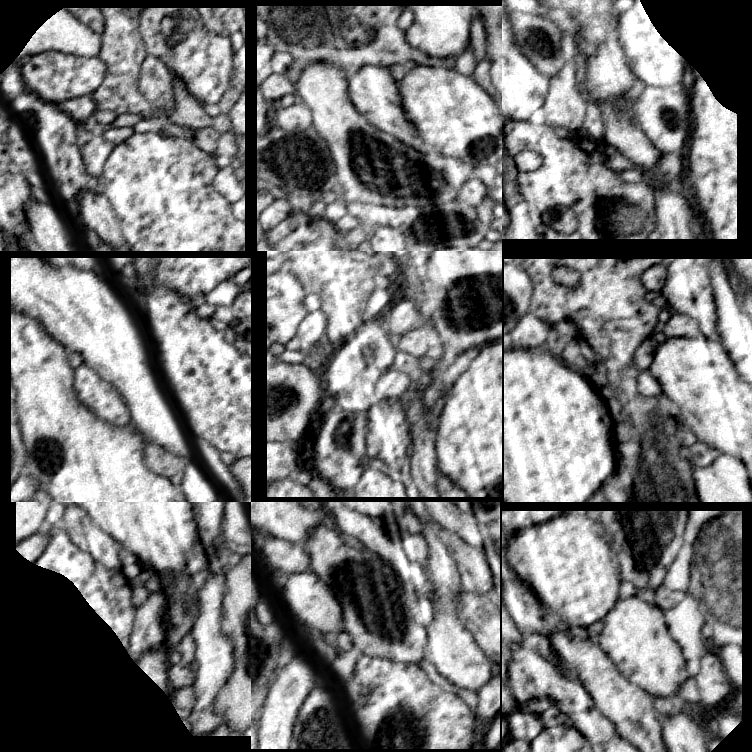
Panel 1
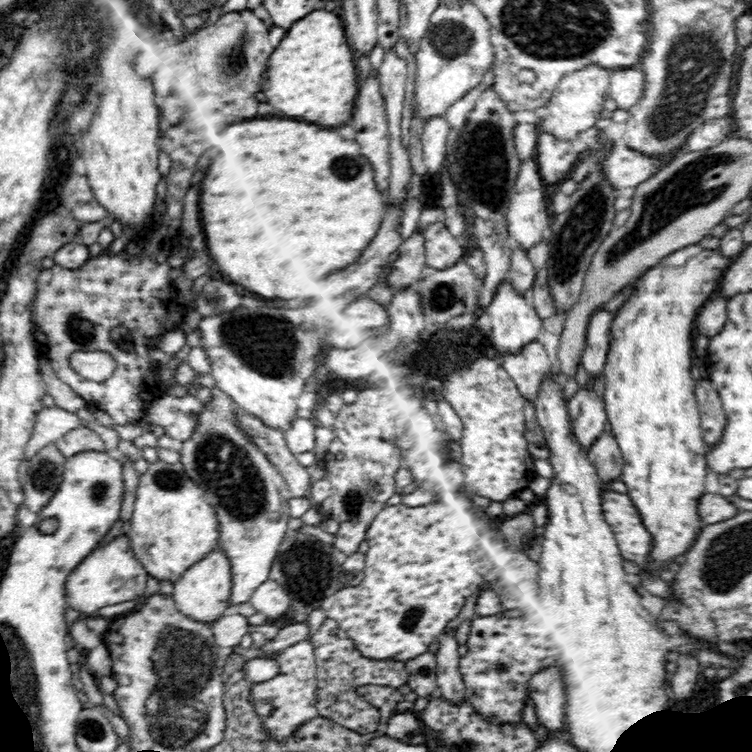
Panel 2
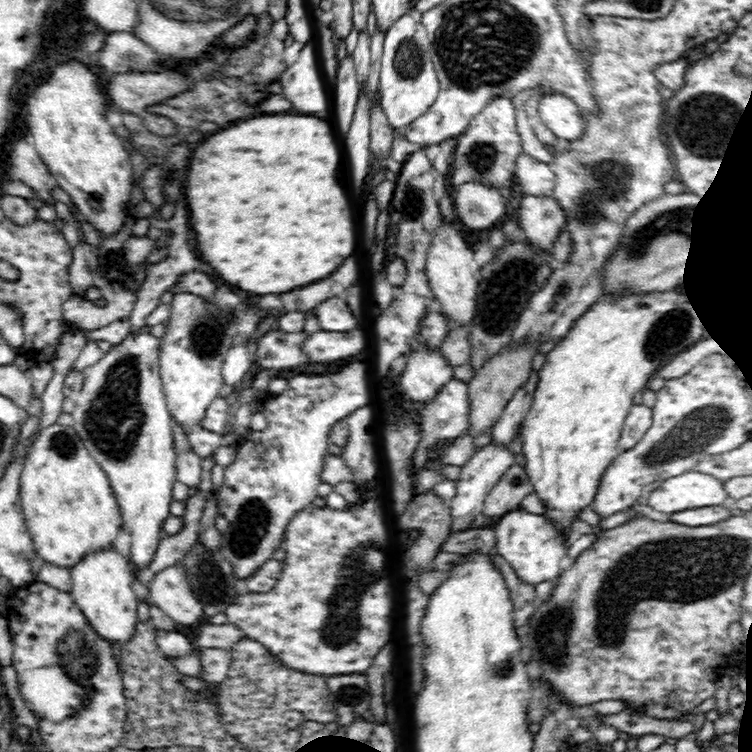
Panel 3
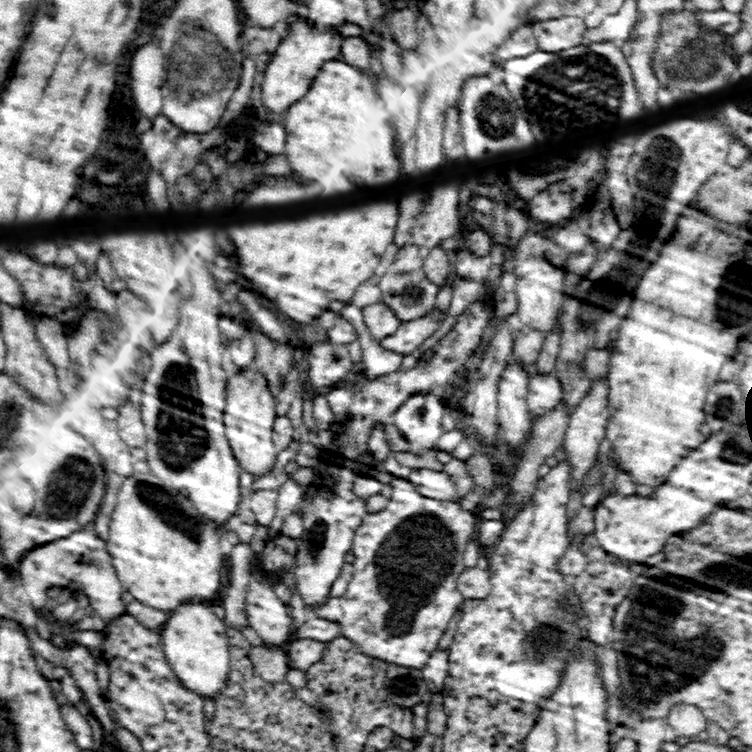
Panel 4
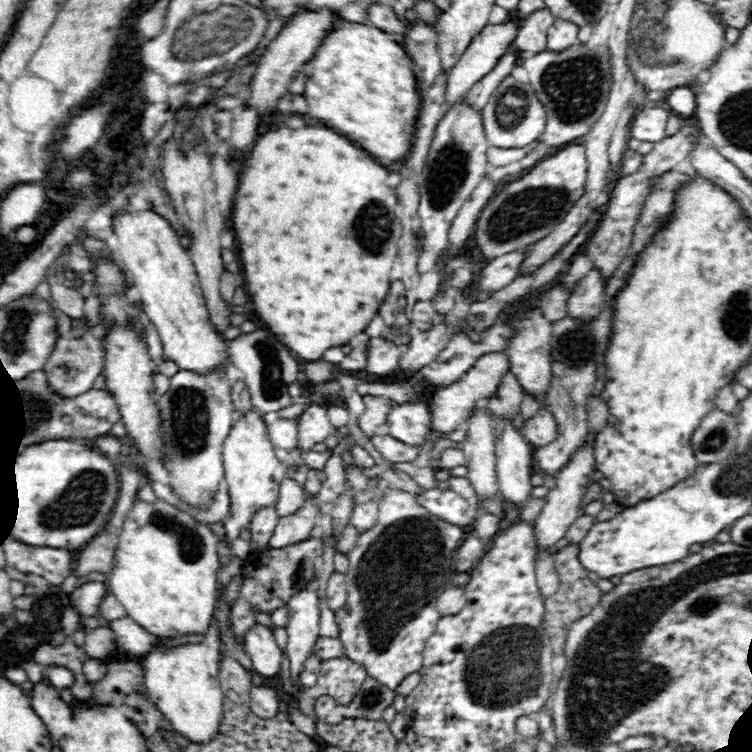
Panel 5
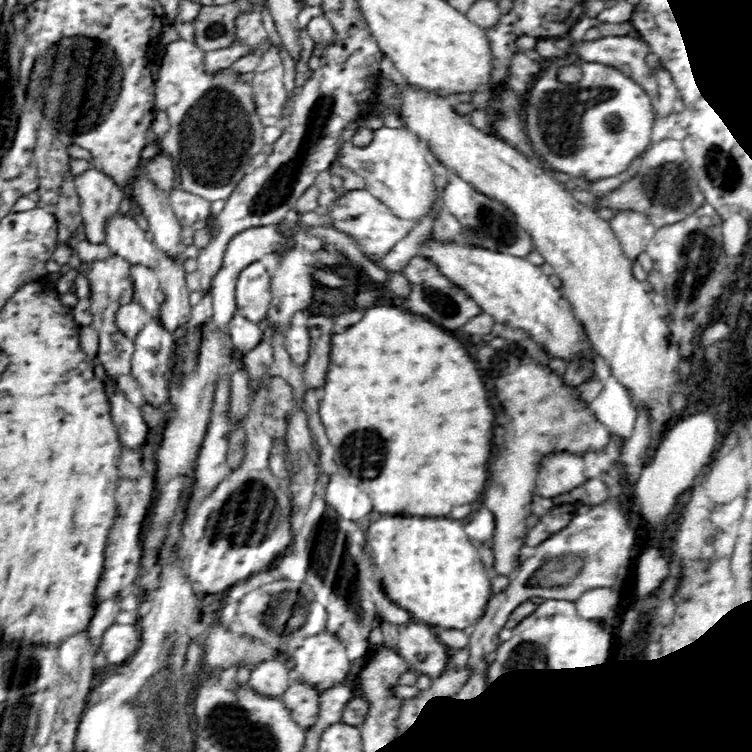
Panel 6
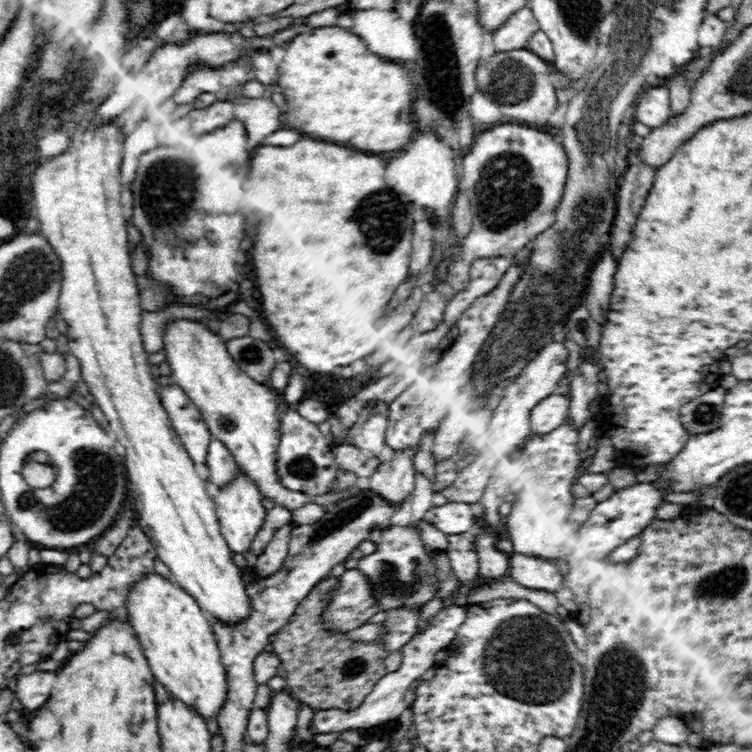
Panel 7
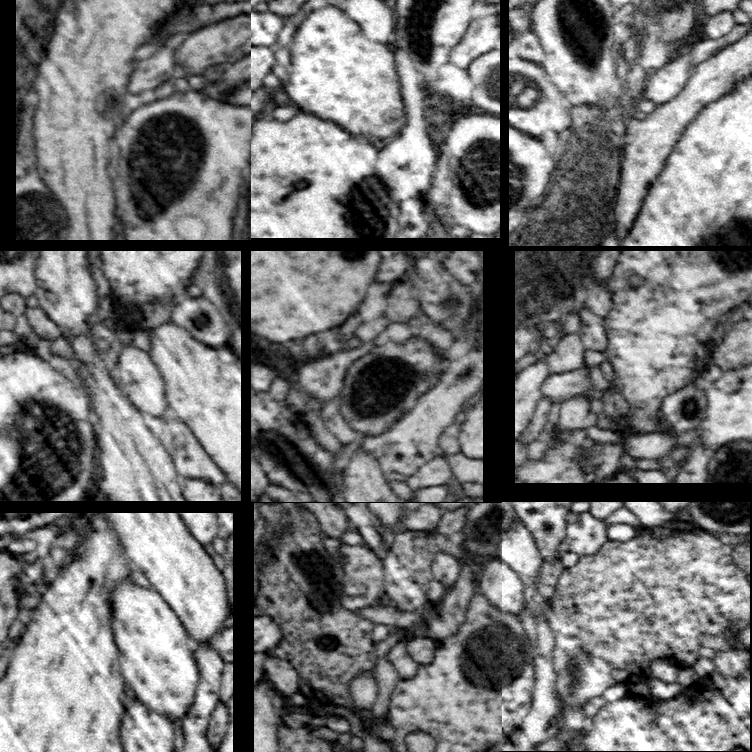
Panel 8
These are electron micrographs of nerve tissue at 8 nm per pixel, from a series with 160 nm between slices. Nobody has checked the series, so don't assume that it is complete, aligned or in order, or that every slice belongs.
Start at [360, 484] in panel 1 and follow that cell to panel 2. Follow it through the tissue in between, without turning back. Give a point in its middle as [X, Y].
[444, 250]

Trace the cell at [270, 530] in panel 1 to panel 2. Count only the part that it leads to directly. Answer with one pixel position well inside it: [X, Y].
[511, 320]

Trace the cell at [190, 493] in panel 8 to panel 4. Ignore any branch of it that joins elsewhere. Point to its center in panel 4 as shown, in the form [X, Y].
[250, 414]

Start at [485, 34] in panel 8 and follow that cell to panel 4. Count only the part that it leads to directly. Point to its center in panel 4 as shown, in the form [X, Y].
[568, 32]

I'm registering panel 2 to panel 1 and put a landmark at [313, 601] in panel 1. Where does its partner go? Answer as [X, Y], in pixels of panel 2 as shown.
[533, 188]

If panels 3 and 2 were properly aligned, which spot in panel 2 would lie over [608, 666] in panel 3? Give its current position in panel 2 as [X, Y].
[719, 619]

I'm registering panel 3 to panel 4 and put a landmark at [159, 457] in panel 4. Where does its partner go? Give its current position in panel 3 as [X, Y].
[85, 421]

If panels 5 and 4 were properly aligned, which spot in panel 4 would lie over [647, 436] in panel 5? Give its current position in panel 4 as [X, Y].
[650, 402]

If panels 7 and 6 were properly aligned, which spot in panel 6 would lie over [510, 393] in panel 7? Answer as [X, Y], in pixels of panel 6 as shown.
[163, 333]

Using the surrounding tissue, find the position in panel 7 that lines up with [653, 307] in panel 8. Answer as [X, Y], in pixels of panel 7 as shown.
[656, 334]

